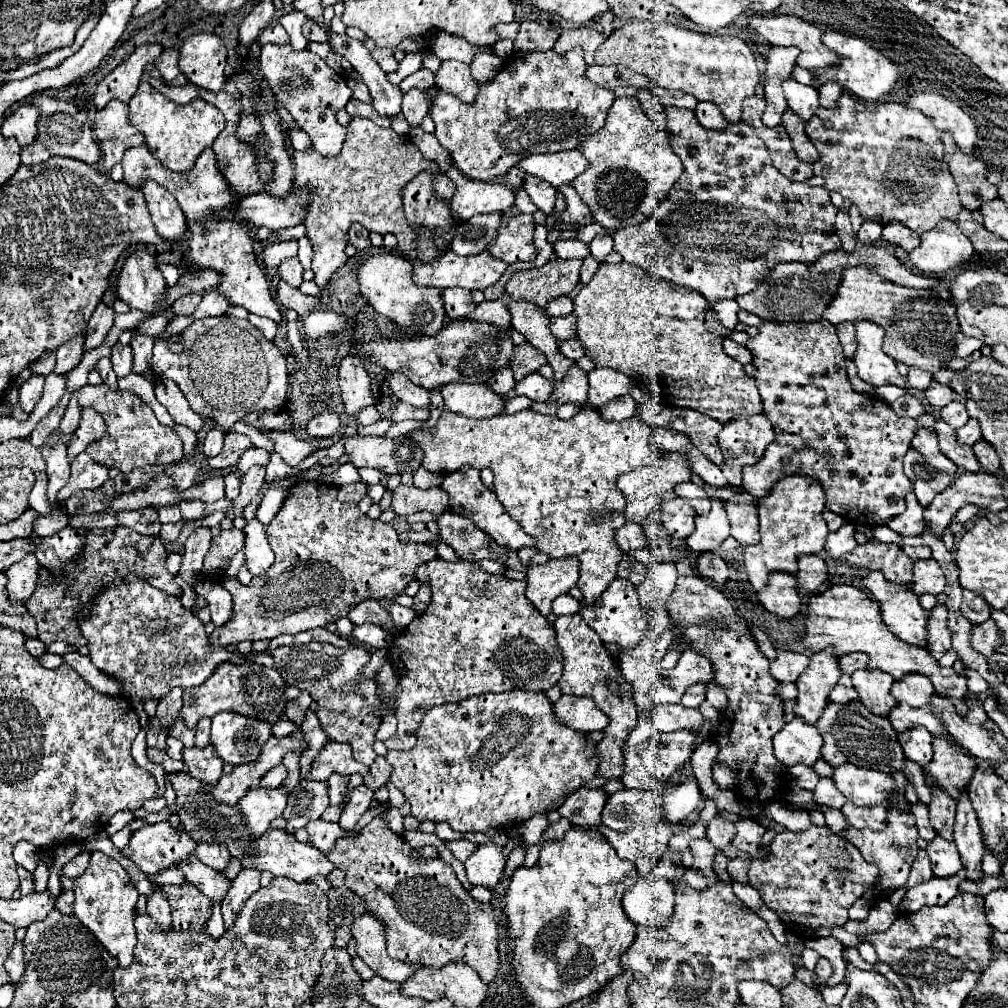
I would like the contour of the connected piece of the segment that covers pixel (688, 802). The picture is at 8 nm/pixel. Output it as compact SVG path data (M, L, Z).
M690 777L688 781L684 781L680 785L666 783L662 797L664 797L666 819L670 823L678 823L678 821L686 819L692 811L696 811L698 797L702 797L702 795L700 795L696 779Z

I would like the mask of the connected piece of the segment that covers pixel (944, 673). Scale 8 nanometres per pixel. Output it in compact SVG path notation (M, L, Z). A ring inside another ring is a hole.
M834 585L830 589L826 589L824 593L812 595L808 599L808 617L804 623L806 635L802 639L804 647L810 649L812 653L822 651L826 647L832 647L832 651L840 657L844 653L866 653L870 657L868 661L868 669L878 669L878 671L886 671L890 673L894 679L904 677L906 673L922 673L926 675L932 685L934 691L940 697L952 699L954 707L958 709L958 713L966 713L966 703L962 703L962 697L968 693L966 687L966 677L964 675L956 675L954 669L946 669L940 667L938 661L922 647L916 645L908 645L902 639L894 637L894 633L888 631L886 623L882 621L880 615L880 607L876 601L868 599L864 591L850 587L850 585Z

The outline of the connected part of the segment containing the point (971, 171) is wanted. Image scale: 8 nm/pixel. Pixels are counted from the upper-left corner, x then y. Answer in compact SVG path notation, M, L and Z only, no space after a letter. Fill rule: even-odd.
M948 143L944 147L944 161L948 163L948 169L958 185L960 201L966 209L978 211L978 205L998 197L996 187L986 181L986 165L980 159L964 155L954 143Z

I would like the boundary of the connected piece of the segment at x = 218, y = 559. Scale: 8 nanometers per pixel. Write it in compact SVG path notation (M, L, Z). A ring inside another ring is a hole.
M230 529L220 531L212 537L212 547L204 559L202 575L210 581L218 579L218 573L224 569L226 561L230 561L242 547L244 547L244 531L242 529Z

